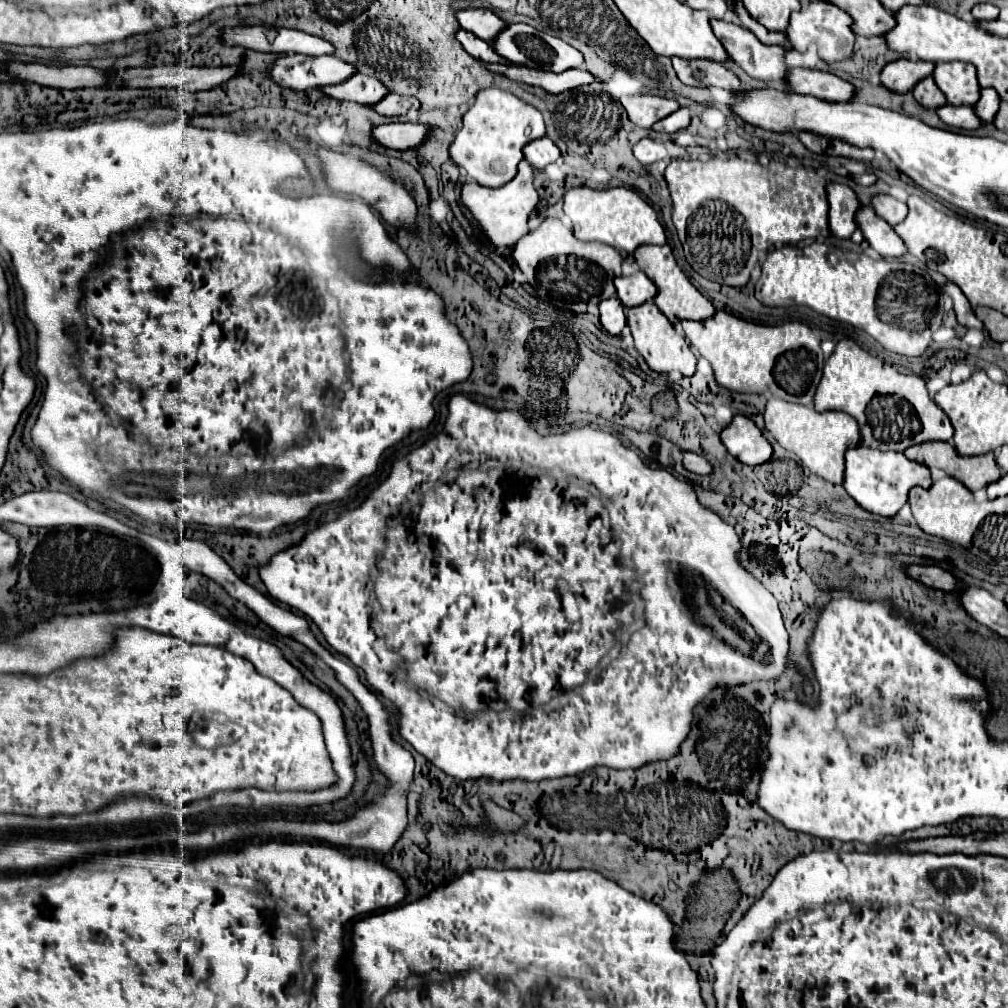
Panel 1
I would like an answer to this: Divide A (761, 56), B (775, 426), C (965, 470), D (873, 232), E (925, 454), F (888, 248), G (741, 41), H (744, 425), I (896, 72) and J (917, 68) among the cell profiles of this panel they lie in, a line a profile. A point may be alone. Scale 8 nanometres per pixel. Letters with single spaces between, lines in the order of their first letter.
A G
B
C E
D F
H
I J

